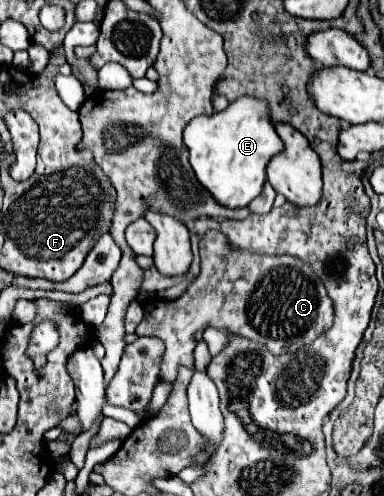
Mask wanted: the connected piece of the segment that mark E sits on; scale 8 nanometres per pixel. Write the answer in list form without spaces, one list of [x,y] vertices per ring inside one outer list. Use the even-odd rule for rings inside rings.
[[[248,94],[230,102],[222,112],[194,118],[184,130],[184,144],[200,184],[228,208],[244,208],[262,192],[268,162],[284,150],[284,142],[270,118],[270,106],[262,98],[250,98]]]

